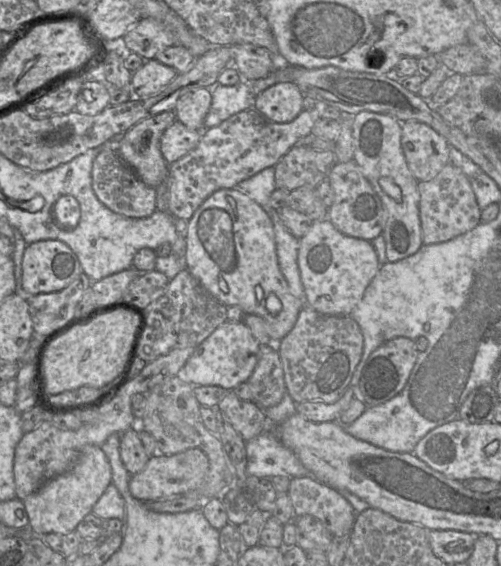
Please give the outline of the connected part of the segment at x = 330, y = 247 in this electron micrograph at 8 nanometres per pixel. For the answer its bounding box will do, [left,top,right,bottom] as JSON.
[298,219,381,315]

